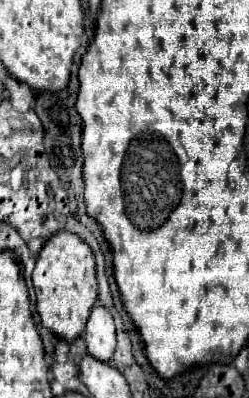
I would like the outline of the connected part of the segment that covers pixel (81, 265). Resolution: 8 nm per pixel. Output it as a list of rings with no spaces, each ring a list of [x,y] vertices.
[[[57,231],[57,235],[51,235],[45,241],[31,279],[37,295],[37,313],[41,323],[57,337],[73,341],[85,329],[89,311],[97,301],[95,255],[91,247],[75,233]]]

